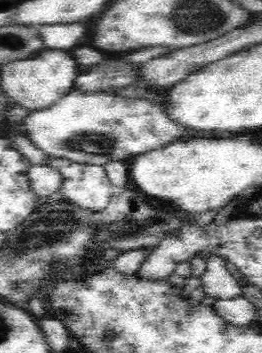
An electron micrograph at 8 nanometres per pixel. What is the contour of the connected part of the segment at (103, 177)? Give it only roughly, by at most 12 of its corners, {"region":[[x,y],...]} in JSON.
{"region":[[55,156],[64,199],[103,209],[113,195],[104,166]]}

